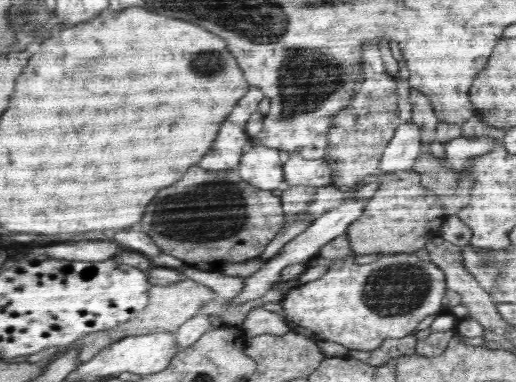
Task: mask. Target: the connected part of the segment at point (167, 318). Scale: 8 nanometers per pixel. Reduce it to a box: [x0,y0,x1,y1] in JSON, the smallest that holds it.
[63,279,218,364]

